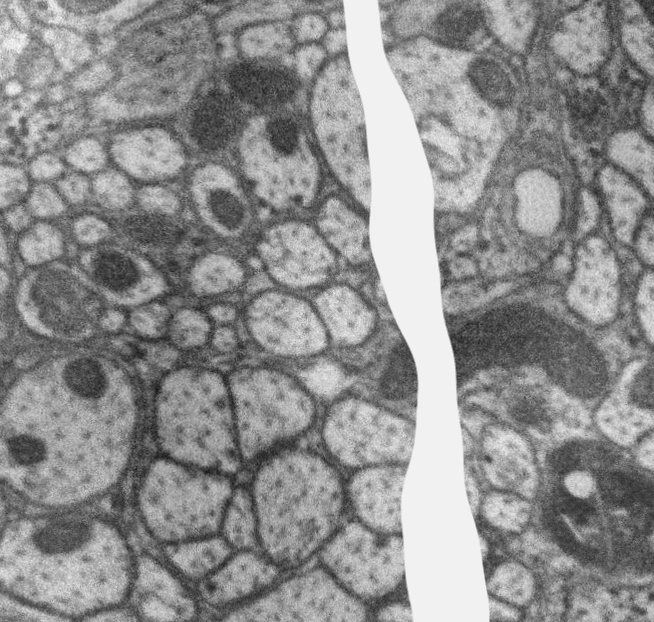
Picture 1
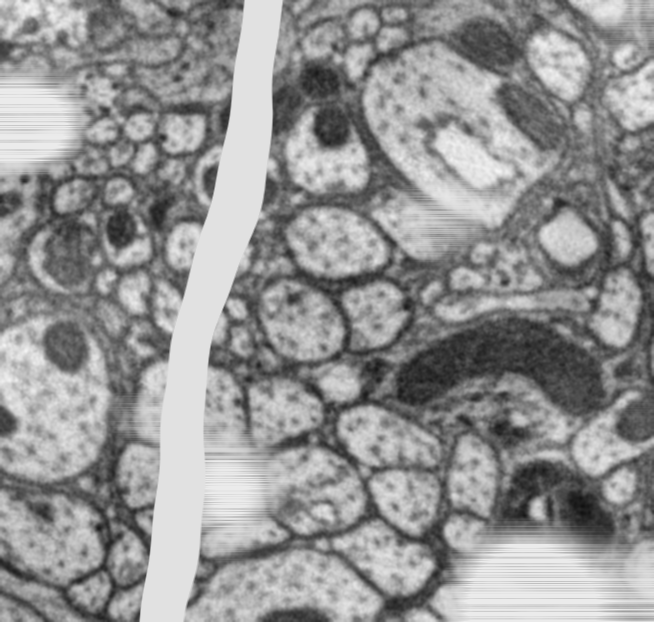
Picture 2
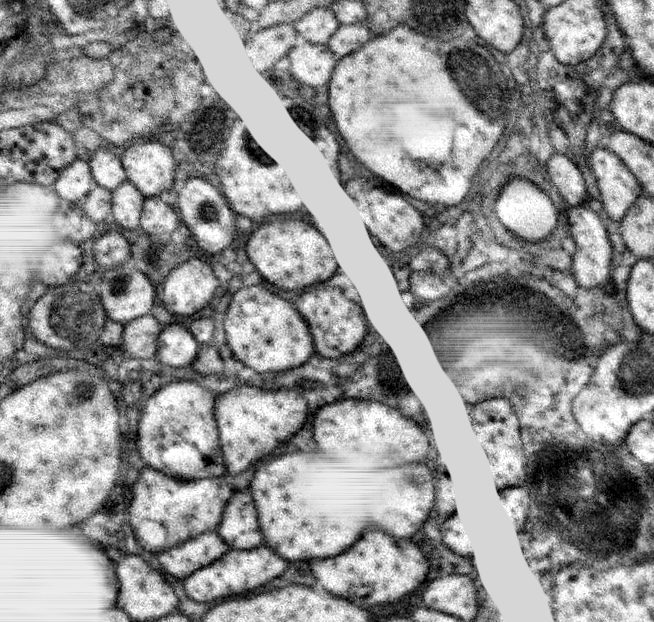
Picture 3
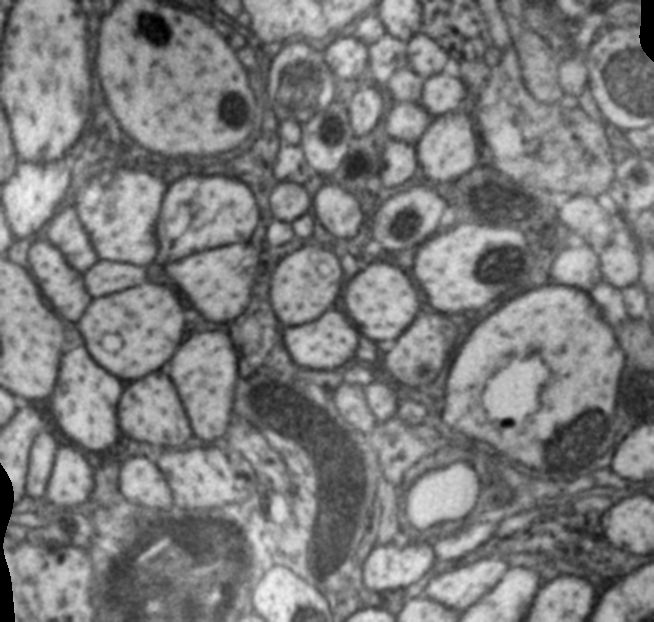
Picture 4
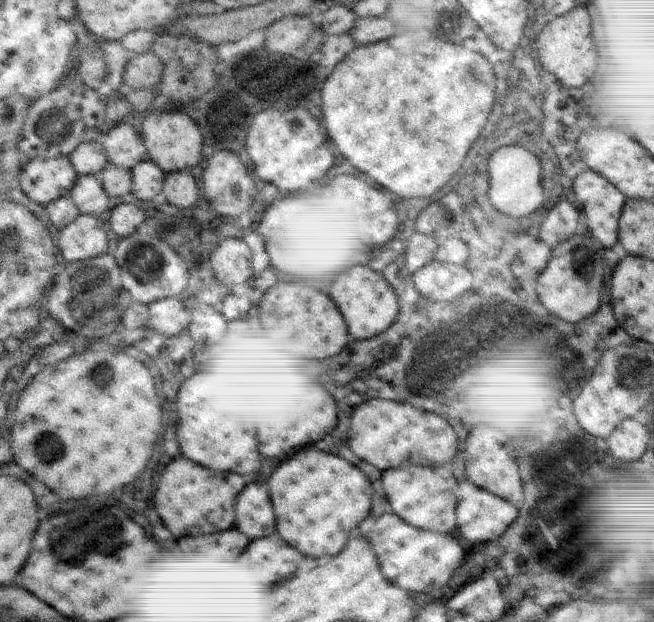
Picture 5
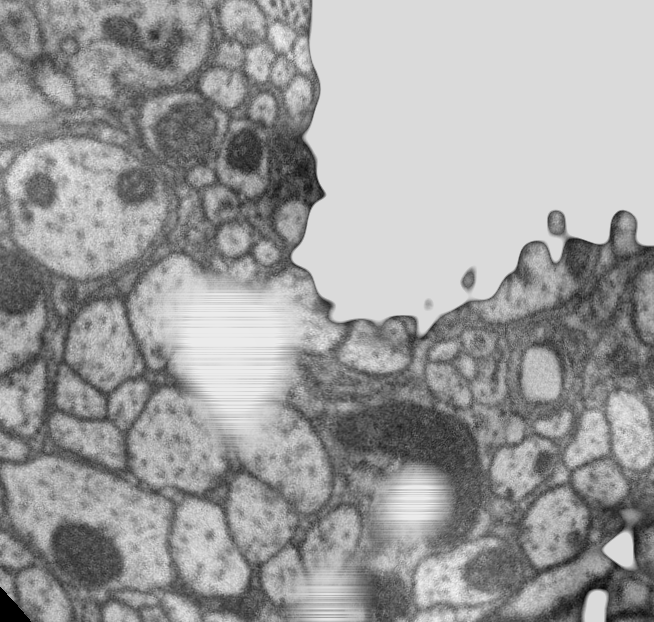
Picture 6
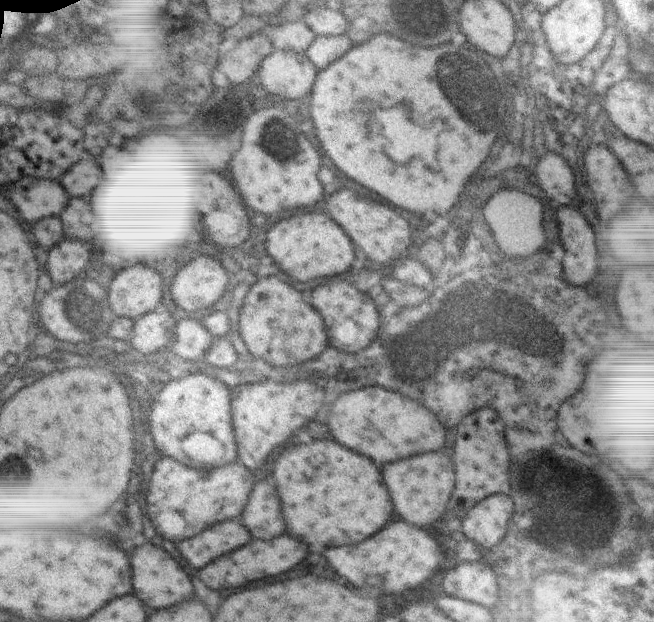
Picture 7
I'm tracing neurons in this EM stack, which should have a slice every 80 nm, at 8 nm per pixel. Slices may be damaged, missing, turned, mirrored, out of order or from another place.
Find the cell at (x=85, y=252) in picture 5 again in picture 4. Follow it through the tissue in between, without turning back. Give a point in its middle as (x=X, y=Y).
(x=348, y=60)

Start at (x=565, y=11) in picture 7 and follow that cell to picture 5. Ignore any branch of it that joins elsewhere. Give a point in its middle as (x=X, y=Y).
(x=567, y=47)

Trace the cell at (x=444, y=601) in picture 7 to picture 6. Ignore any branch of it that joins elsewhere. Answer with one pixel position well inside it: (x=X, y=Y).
(x=181, y=610)

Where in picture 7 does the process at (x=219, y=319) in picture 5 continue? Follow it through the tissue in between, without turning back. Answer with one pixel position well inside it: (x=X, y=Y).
(x=191, y=341)

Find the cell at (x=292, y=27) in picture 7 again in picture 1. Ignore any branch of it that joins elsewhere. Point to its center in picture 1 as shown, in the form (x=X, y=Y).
(x=309, y=28)

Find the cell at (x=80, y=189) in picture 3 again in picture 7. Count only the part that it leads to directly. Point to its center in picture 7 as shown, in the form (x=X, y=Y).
(x=82, y=180)

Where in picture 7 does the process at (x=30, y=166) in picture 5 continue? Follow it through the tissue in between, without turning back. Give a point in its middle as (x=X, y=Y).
(x=36, y=199)

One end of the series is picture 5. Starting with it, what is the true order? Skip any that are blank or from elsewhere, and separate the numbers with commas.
5, 6, 1, 2, 4, 3, 7

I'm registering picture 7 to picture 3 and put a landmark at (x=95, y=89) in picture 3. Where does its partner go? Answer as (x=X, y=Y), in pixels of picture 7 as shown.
(x=113, y=79)

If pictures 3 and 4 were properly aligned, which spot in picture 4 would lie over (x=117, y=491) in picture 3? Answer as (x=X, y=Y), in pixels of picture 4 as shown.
(x=140, y=149)

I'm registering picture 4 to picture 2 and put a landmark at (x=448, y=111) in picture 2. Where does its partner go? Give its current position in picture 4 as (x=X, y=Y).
(x=556, y=375)

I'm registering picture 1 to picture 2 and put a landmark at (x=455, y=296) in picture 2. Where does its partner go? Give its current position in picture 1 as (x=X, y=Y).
(x=446, y=290)

